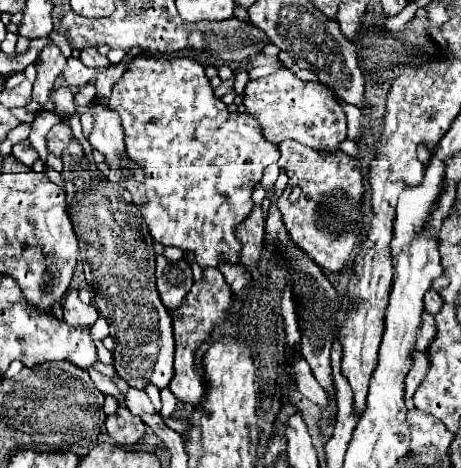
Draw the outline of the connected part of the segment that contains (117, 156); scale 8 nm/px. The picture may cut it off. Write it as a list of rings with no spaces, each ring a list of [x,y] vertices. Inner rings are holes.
[[[92,102],[90,106],[94,108],[94,128],[92,128],[88,142],[92,144],[92,148],[96,148],[98,152],[104,154],[106,164],[110,168],[108,180],[122,184],[128,178],[144,178],[144,170],[140,170],[140,166],[136,166],[124,154],[122,126],[120,126],[118,116],[112,110],[102,108],[96,102]],[[124,168],[130,168],[130,174],[126,174]]]

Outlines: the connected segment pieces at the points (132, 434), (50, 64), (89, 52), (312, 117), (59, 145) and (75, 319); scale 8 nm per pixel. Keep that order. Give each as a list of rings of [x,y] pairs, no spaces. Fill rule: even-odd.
[[[120,408],[116,416],[106,418],[106,430],[118,444],[136,444],[144,438],[146,426],[128,408]]]
[[[48,44],[42,54],[38,56],[40,62],[36,62],[36,82],[34,82],[34,90],[32,90],[32,100],[44,104],[50,96],[50,90],[54,88],[54,82],[64,70],[64,62],[66,58],[62,56],[62,52],[58,50],[58,46]]]
[[[84,48],[82,54],[80,54],[80,60],[82,60],[88,68],[96,68],[96,70],[110,66],[108,58],[104,58],[96,48]]]
[[[290,68],[278,70],[276,74],[252,80],[246,84],[246,96],[244,96],[244,106],[246,112],[252,114],[264,128],[264,136],[274,142],[280,144],[282,140],[296,140],[312,150],[316,150],[318,154],[338,154],[338,146],[340,142],[346,140],[346,112],[342,110],[334,90],[322,82],[304,82],[300,80]]]
[[[64,122],[56,124],[56,126],[48,132],[46,140],[48,140],[48,150],[54,152],[56,156],[60,156],[62,150],[68,146],[68,140],[70,140],[70,126],[64,124]]]
[[[70,290],[66,294],[66,304],[64,304],[64,322],[68,326],[92,328],[96,320],[98,320],[98,310],[94,306],[86,306],[78,298],[78,290]]]

